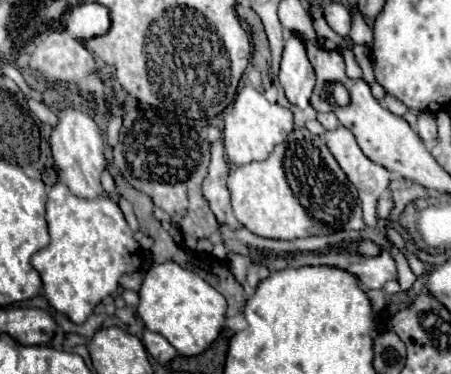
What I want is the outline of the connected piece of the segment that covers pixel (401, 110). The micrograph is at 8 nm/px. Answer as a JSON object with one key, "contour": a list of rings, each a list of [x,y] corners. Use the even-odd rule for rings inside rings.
{"contour":[[[384,93],[384,103],[386,103],[386,107],[394,113],[394,115],[404,115],[406,111],[408,111],[408,107],[406,105],[402,105],[402,101],[398,101],[394,95],[390,95],[390,93]]]}

